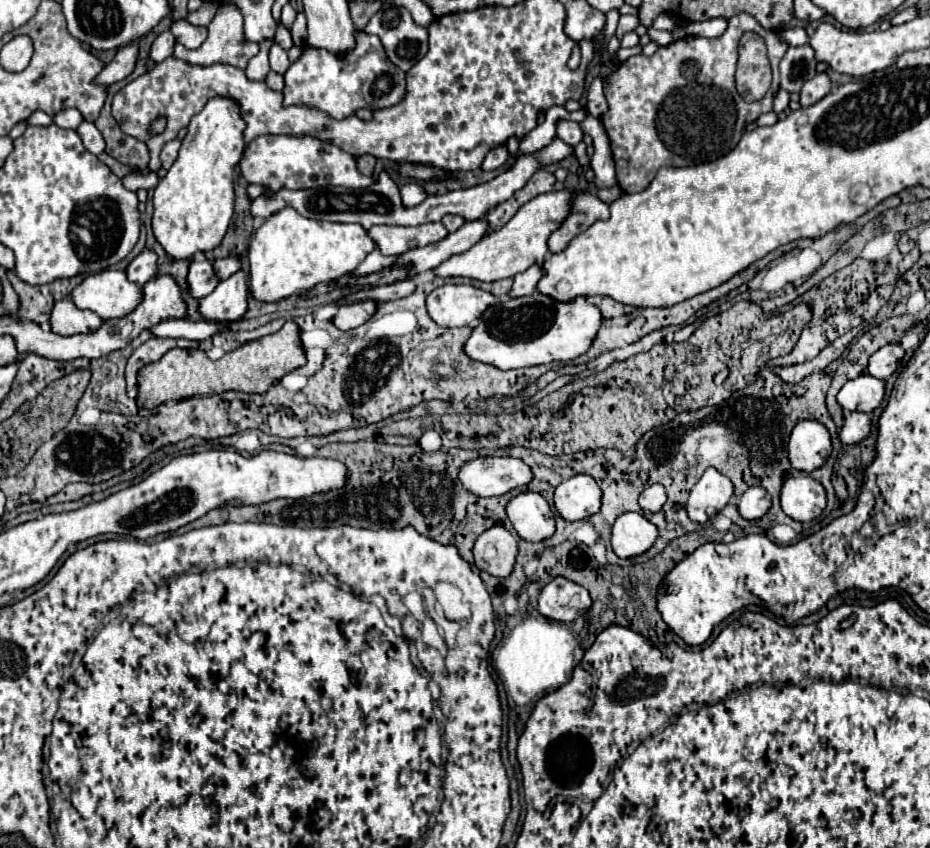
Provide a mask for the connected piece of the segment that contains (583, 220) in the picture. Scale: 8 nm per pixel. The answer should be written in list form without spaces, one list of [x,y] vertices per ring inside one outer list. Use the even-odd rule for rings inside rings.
[[[578,192],[570,218],[566,218],[566,222],[548,238],[550,252],[558,254],[562,250],[566,250],[566,246],[572,238],[586,232],[586,228],[592,226],[594,222],[608,220],[608,218],[610,218],[610,208],[606,202],[602,202],[596,194]]]

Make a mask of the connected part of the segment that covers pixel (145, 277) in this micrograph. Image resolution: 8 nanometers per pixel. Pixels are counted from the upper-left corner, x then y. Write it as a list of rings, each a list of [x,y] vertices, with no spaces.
[[[142,250],[126,268],[126,274],[132,282],[138,282],[140,286],[146,284],[150,278],[154,278],[158,272],[158,256],[154,250]]]

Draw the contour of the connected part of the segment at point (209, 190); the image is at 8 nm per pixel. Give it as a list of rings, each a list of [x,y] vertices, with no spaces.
[[[214,96],[192,118],[178,160],[154,190],[152,230],[174,260],[192,258],[196,252],[208,252],[222,242],[234,214],[232,174],[244,152],[244,130],[246,122],[234,98]]]

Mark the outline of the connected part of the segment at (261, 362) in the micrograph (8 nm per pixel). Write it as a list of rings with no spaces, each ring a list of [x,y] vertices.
[[[286,322],[278,332],[262,336],[260,340],[246,342],[240,348],[224,354],[220,360],[208,360],[202,350],[168,350],[158,362],[146,364],[138,372],[138,408],[154,408],[166,400],[182,400],[200,394],[220,394],[226,390],[238,390],[248,394],[262,394],[284,374],[306,364],[306,356],[300,344],[300,330],[294,322]]]

